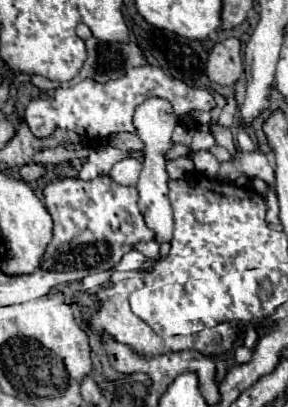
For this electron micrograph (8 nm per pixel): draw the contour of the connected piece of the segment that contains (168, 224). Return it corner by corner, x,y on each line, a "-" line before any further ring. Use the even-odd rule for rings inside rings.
150,96
146,98
134,112
134,126
136,134
144,142
144,168
140,174
140,180
136,184
140,200
140,212
148,224
156,232
156,242
170,242
172,240
172,208
168,200
168,172
166,172
166,152
174,146
172,132
178,126
178,118
174,114
174,108
168,100

